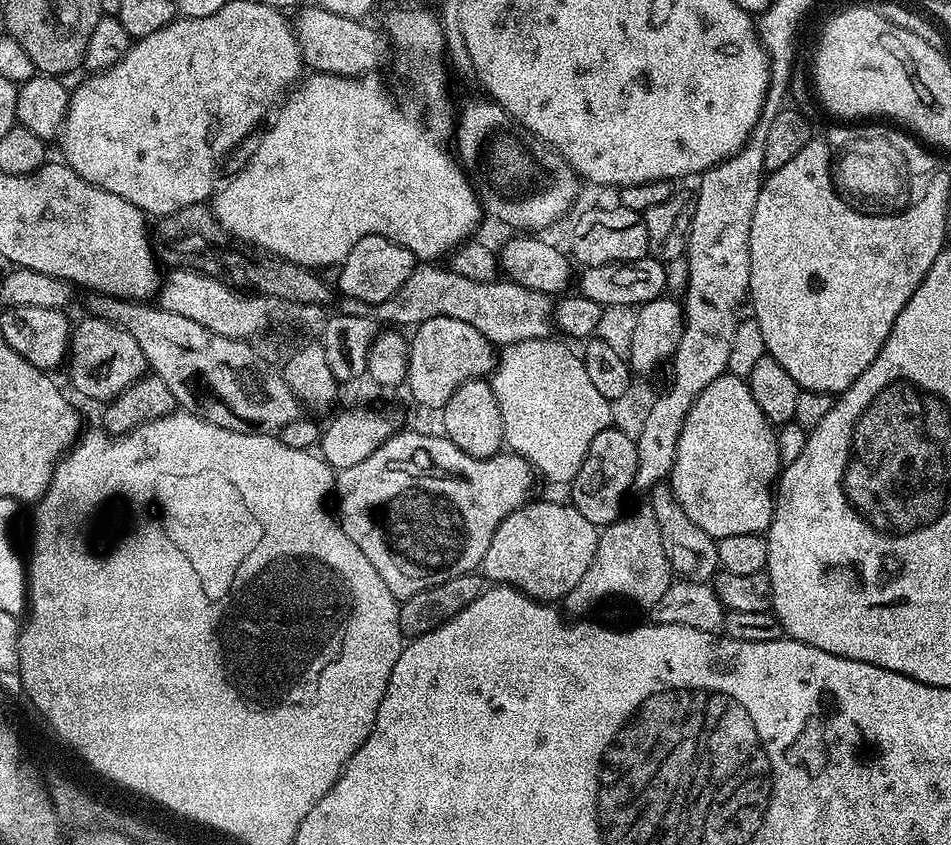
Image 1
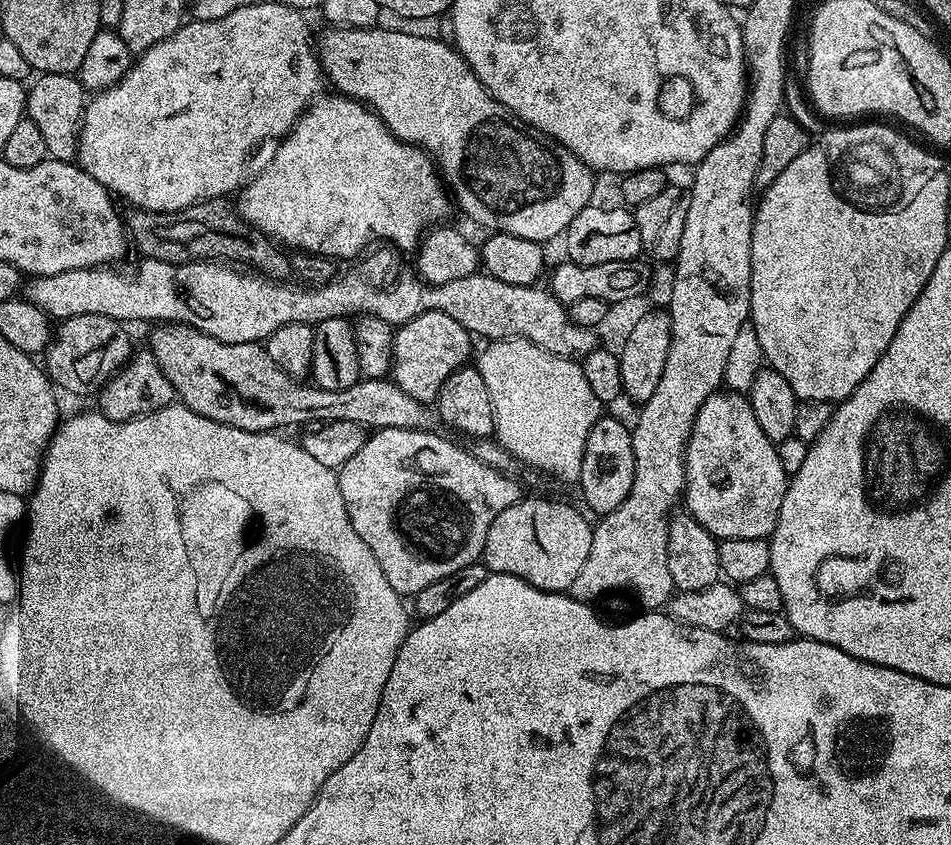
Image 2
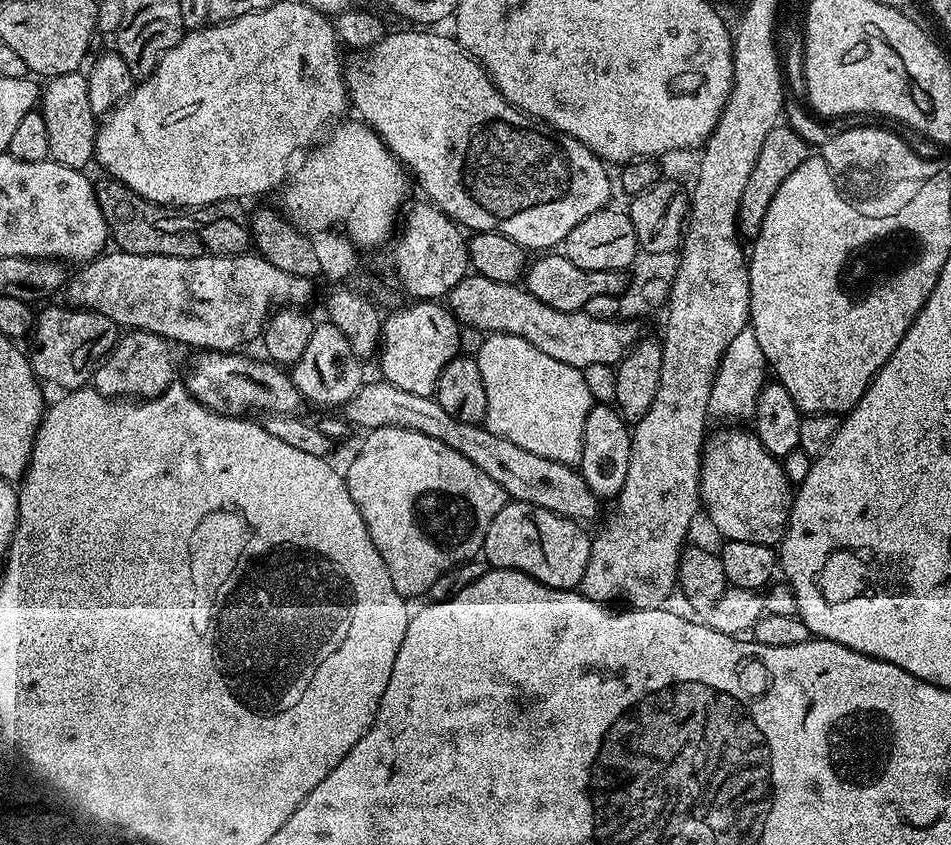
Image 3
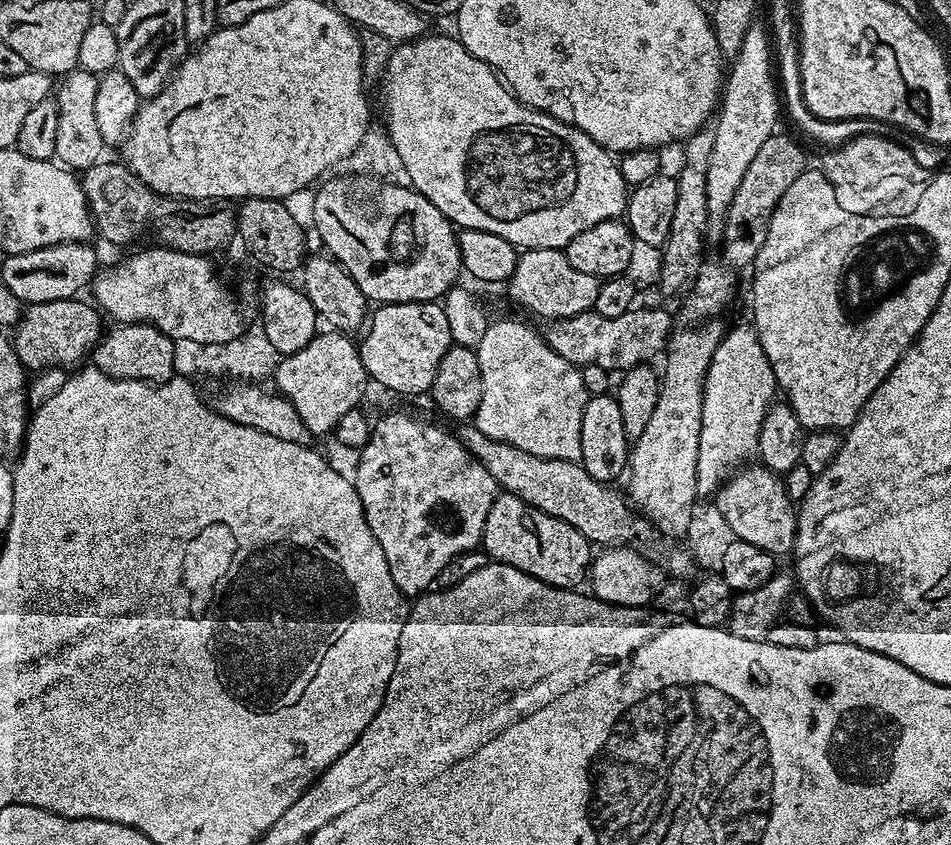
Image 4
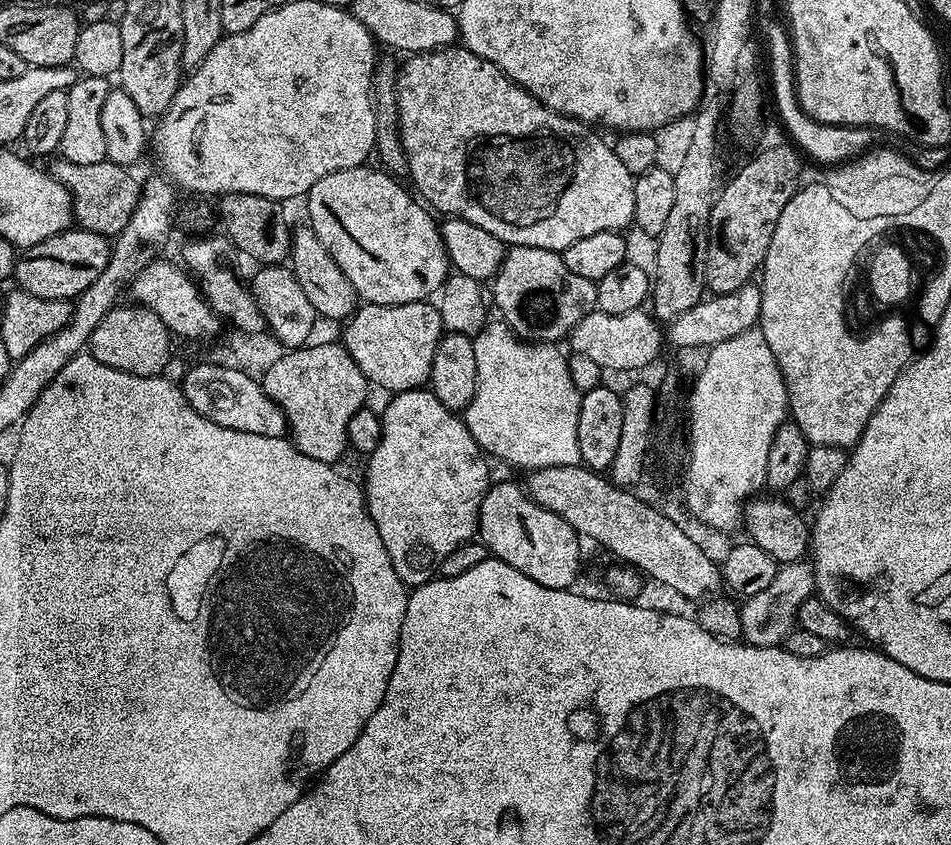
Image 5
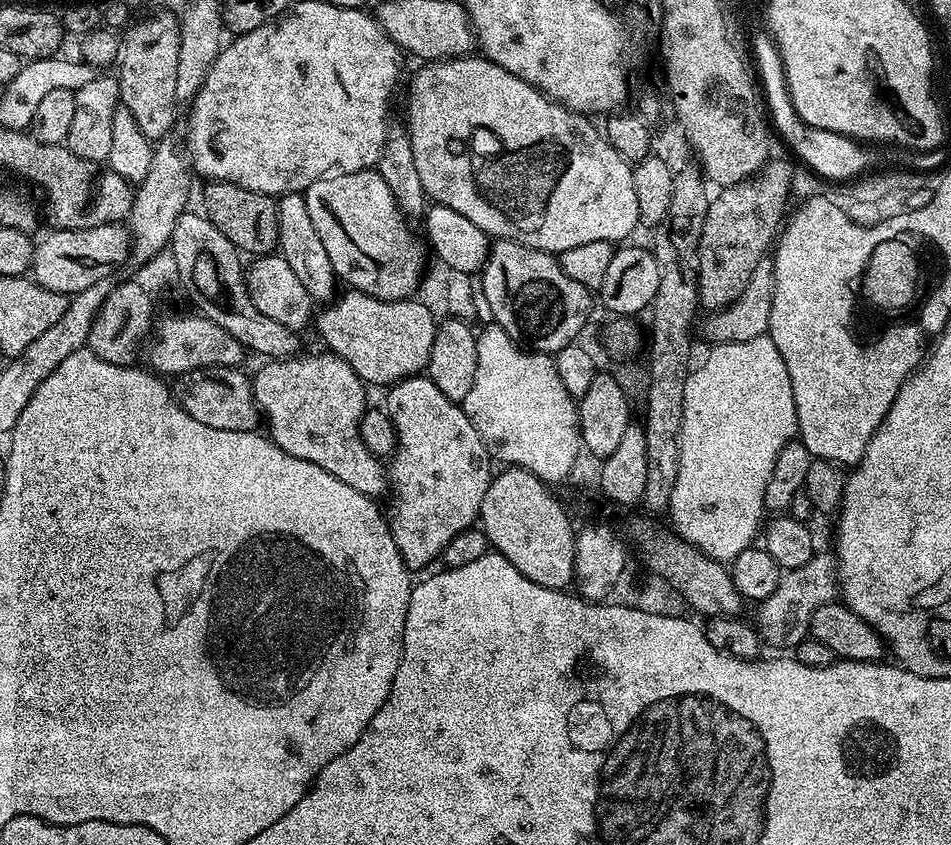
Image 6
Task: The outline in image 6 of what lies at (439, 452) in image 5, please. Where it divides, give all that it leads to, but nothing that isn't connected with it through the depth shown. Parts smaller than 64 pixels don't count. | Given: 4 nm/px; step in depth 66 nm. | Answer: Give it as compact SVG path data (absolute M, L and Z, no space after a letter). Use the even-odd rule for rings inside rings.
M427 374L407 376L404 380L398 380L387 389L387 392L388 404L386 403L386 411L394 422L394 430L396 431L396 451L390 457L392 465L389 463L386 468L386 480L390 485L390 496L392 492L390 527L392 529L392 537L394 538L394 546L398 546L398 554L402 554L404 564L409 570L417 570L416 568L426 567L435 556L437 559L443 553L446 542L450 542L450 538L454 538L456 534L462 534L462 530L473 527L477 523L480 507L482 506L482 498L486 498L486 490L490 486L494 475L494 467L492 468L493 461L488 455L488 448L482 442L474 422L470 422L470 418L464 413L463 407L457 401L446 398L446 394L442 394L442 390L438 390L438 386L434 386L434 382Z

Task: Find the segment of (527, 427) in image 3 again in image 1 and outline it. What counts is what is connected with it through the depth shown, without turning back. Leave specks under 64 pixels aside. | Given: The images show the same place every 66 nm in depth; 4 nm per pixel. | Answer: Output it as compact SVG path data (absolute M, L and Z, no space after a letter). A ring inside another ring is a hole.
M556 338L503 345L498 352L496 367L490 373L490 383L494 398L498 398L498 410L502 410L505 445L515 455L531 462L539 475L541 472L556 484L571 485L578 470L582 470L590 442L594 442L595 436L602 434L602 430L613 427L609 400L602 398L601 392L586 375L583 359L577 353L575 356L566 345L559 344Z

